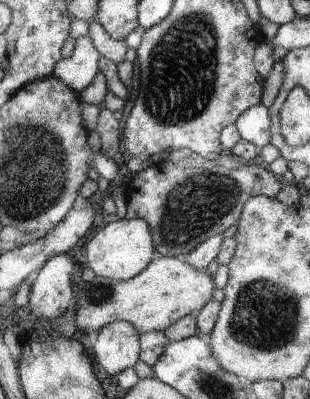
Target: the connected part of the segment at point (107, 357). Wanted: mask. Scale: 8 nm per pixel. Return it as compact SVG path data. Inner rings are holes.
M115 321L102 328L92 345L97 362L111 376L135 366L142 351L140 332L127 321Z

